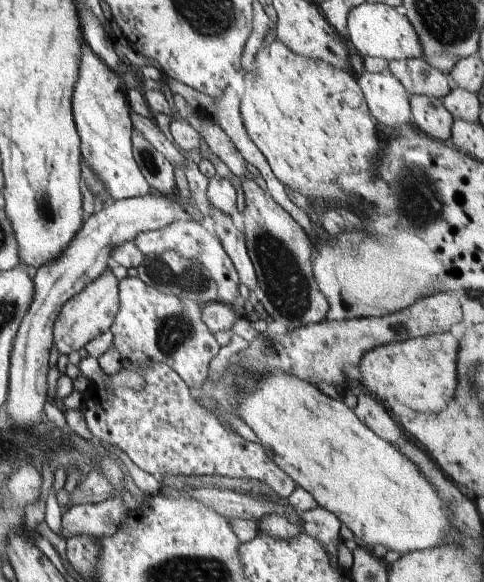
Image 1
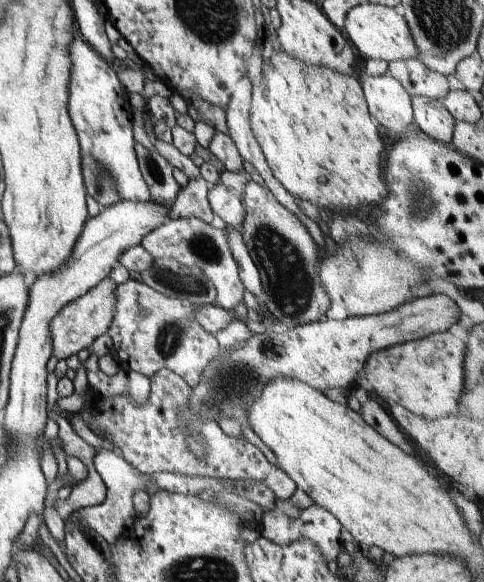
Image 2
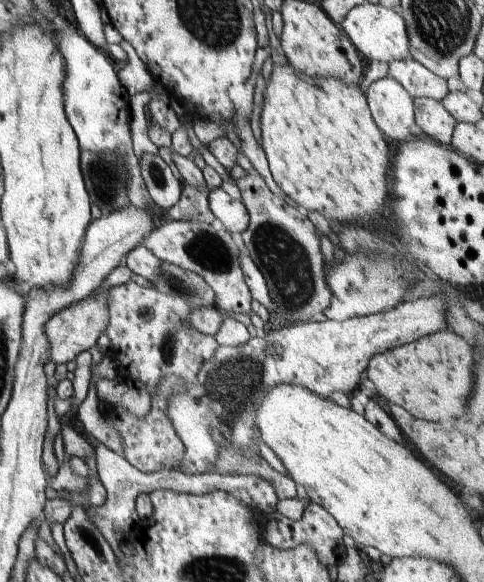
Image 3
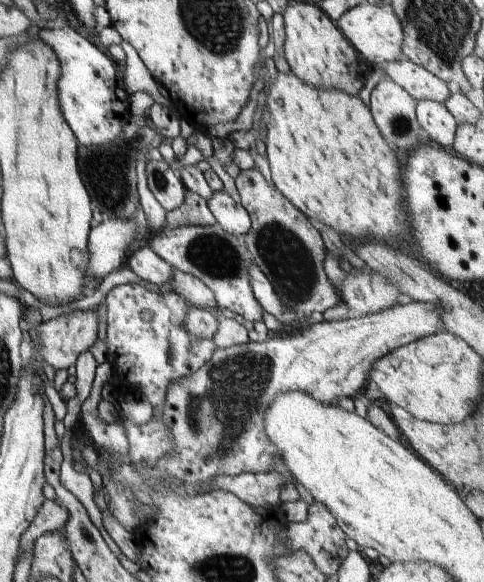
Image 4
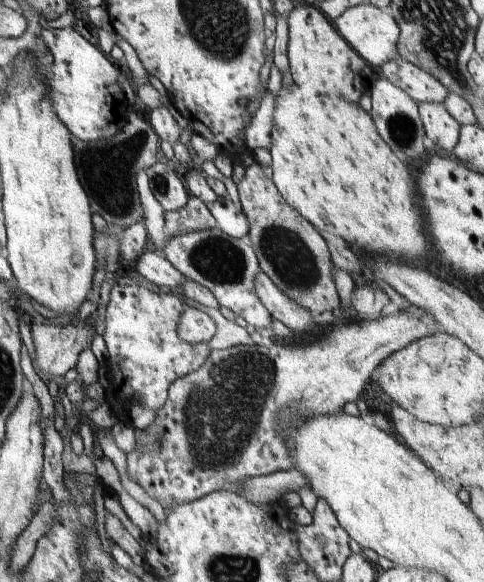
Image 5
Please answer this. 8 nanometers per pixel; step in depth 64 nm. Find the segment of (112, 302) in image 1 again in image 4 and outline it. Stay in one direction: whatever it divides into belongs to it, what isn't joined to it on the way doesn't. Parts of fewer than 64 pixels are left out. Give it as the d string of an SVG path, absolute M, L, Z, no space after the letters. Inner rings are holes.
M84 308L76 309L66 315L60 315L49 321L40 324L38 330L39 343L41 344L40 358L44 360L54 370L68 368L70 364L77 361L78 355L96 342L98 338L98 309L84 311Z

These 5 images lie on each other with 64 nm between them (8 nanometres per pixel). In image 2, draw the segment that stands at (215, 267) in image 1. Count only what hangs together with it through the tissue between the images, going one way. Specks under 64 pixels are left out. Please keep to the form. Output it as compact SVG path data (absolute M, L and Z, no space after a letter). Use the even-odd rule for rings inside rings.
M172 217L158 228L151 230L139 244L154 259L170 257L183 265L200 267L207 276L207 283L217 290L215 304L222 306L223 309L232 311L234 306L243 300L245 288L239 275L238 265L230 252L225 230L217 229L196 217L187 219Z

